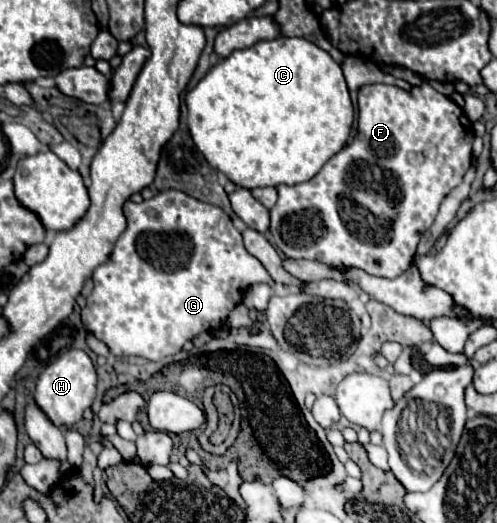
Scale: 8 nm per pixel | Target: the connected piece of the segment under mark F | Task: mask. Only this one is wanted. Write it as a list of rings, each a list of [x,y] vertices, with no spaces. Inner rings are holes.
[[[369,84],[359,90],[357,136],[341,148],[309,182],[277,186],[279,200],[271,208],[273,246],[291,260],[319,260],[323,264],[351,264],[373,276],[395,278],[413,260],[425,230],[431,228],[443,198],[461,184],[471,166],[473,126],[465,112],[429,84],[405,92],[391,84]]]

